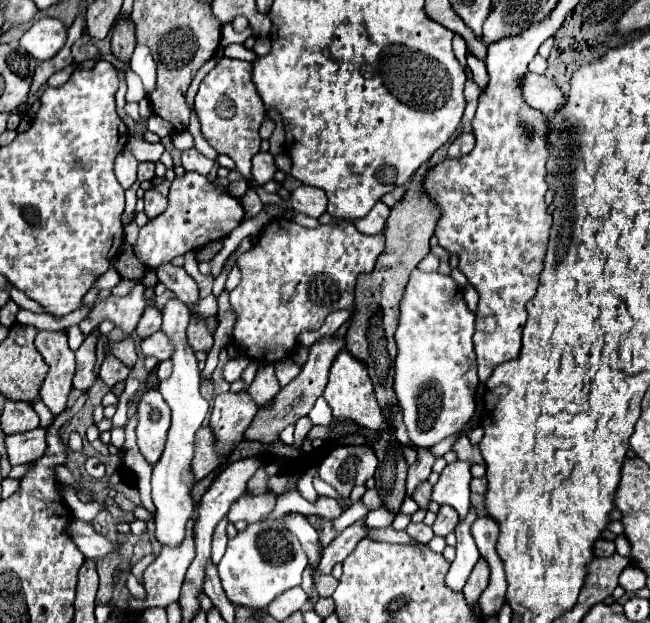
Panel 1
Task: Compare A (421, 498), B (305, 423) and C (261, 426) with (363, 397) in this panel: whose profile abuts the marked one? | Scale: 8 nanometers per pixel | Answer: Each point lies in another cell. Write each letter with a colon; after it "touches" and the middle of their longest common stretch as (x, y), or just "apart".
A: apart
B: apart
C: touches (328, 371)

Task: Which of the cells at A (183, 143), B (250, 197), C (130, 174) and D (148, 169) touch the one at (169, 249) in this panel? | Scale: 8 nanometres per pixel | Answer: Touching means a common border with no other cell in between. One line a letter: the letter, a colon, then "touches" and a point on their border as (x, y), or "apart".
A: apart
B: touches (243, 208)
C: apart
D: apart

